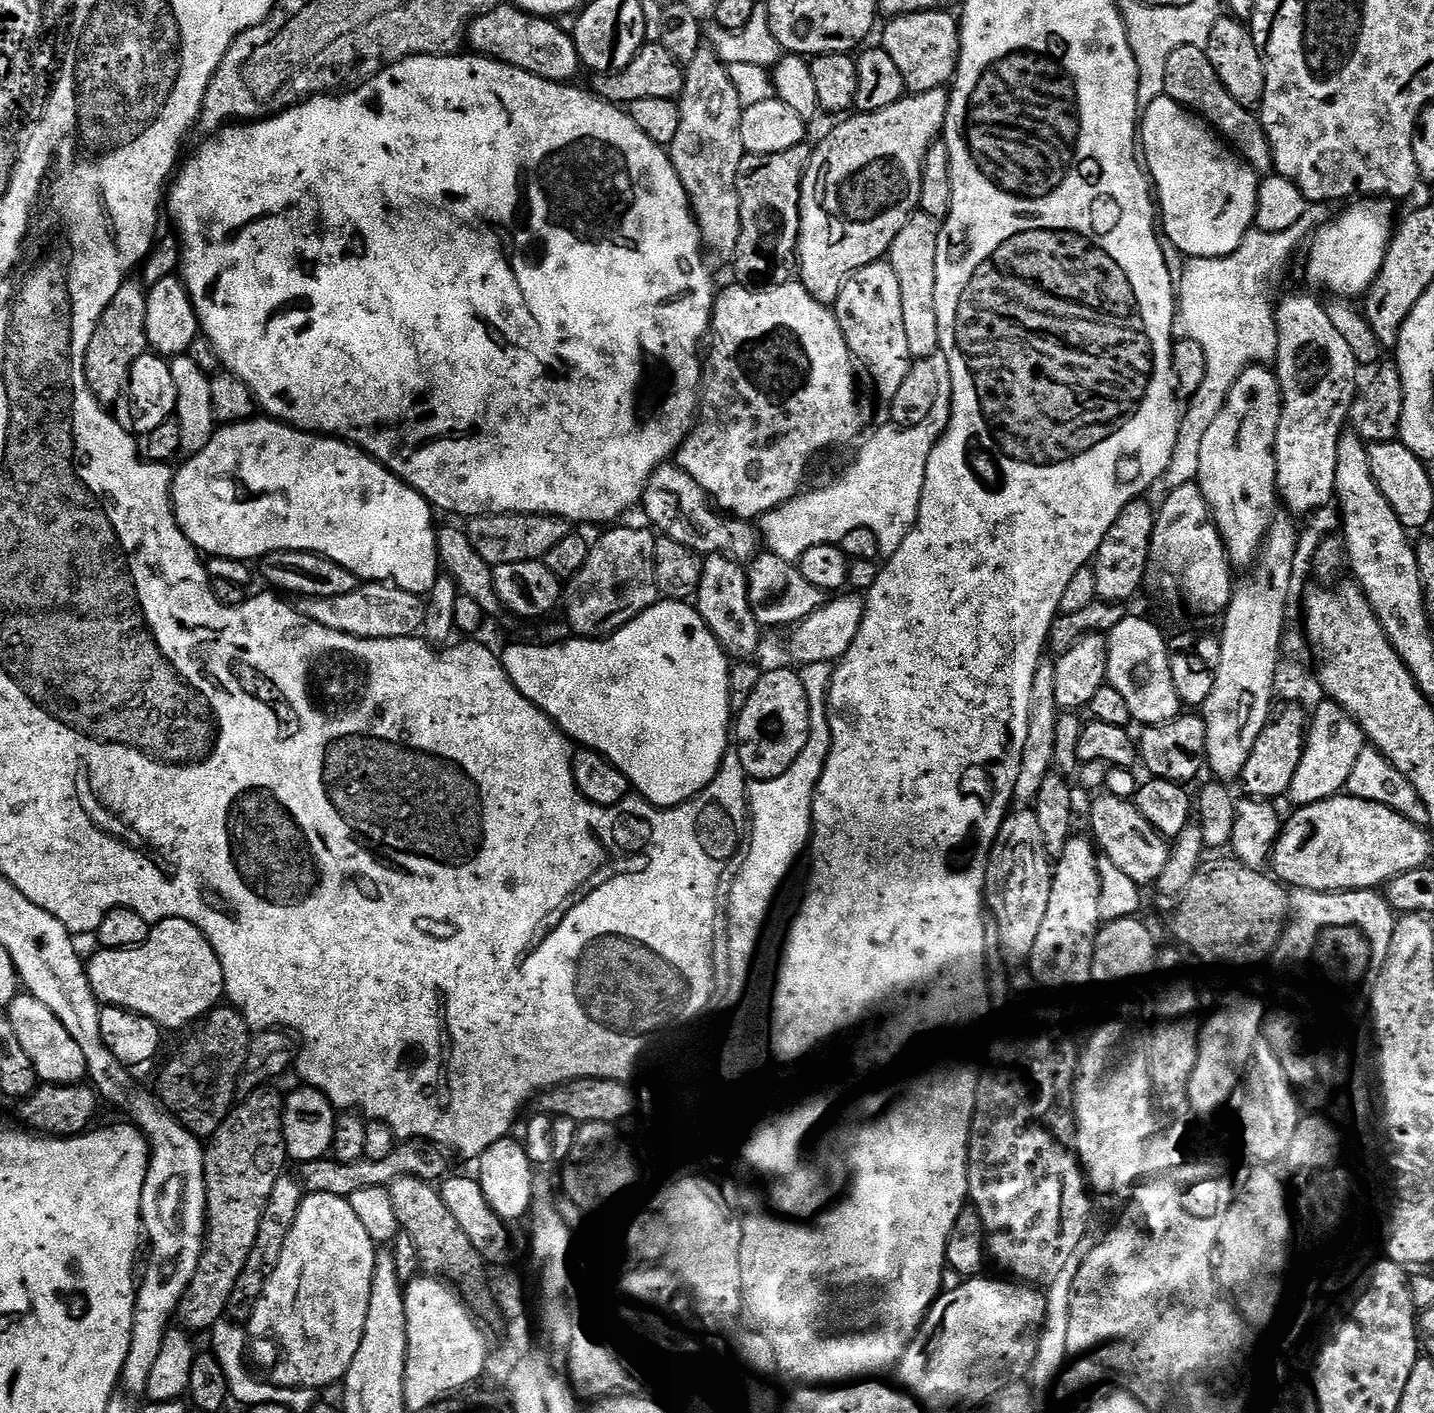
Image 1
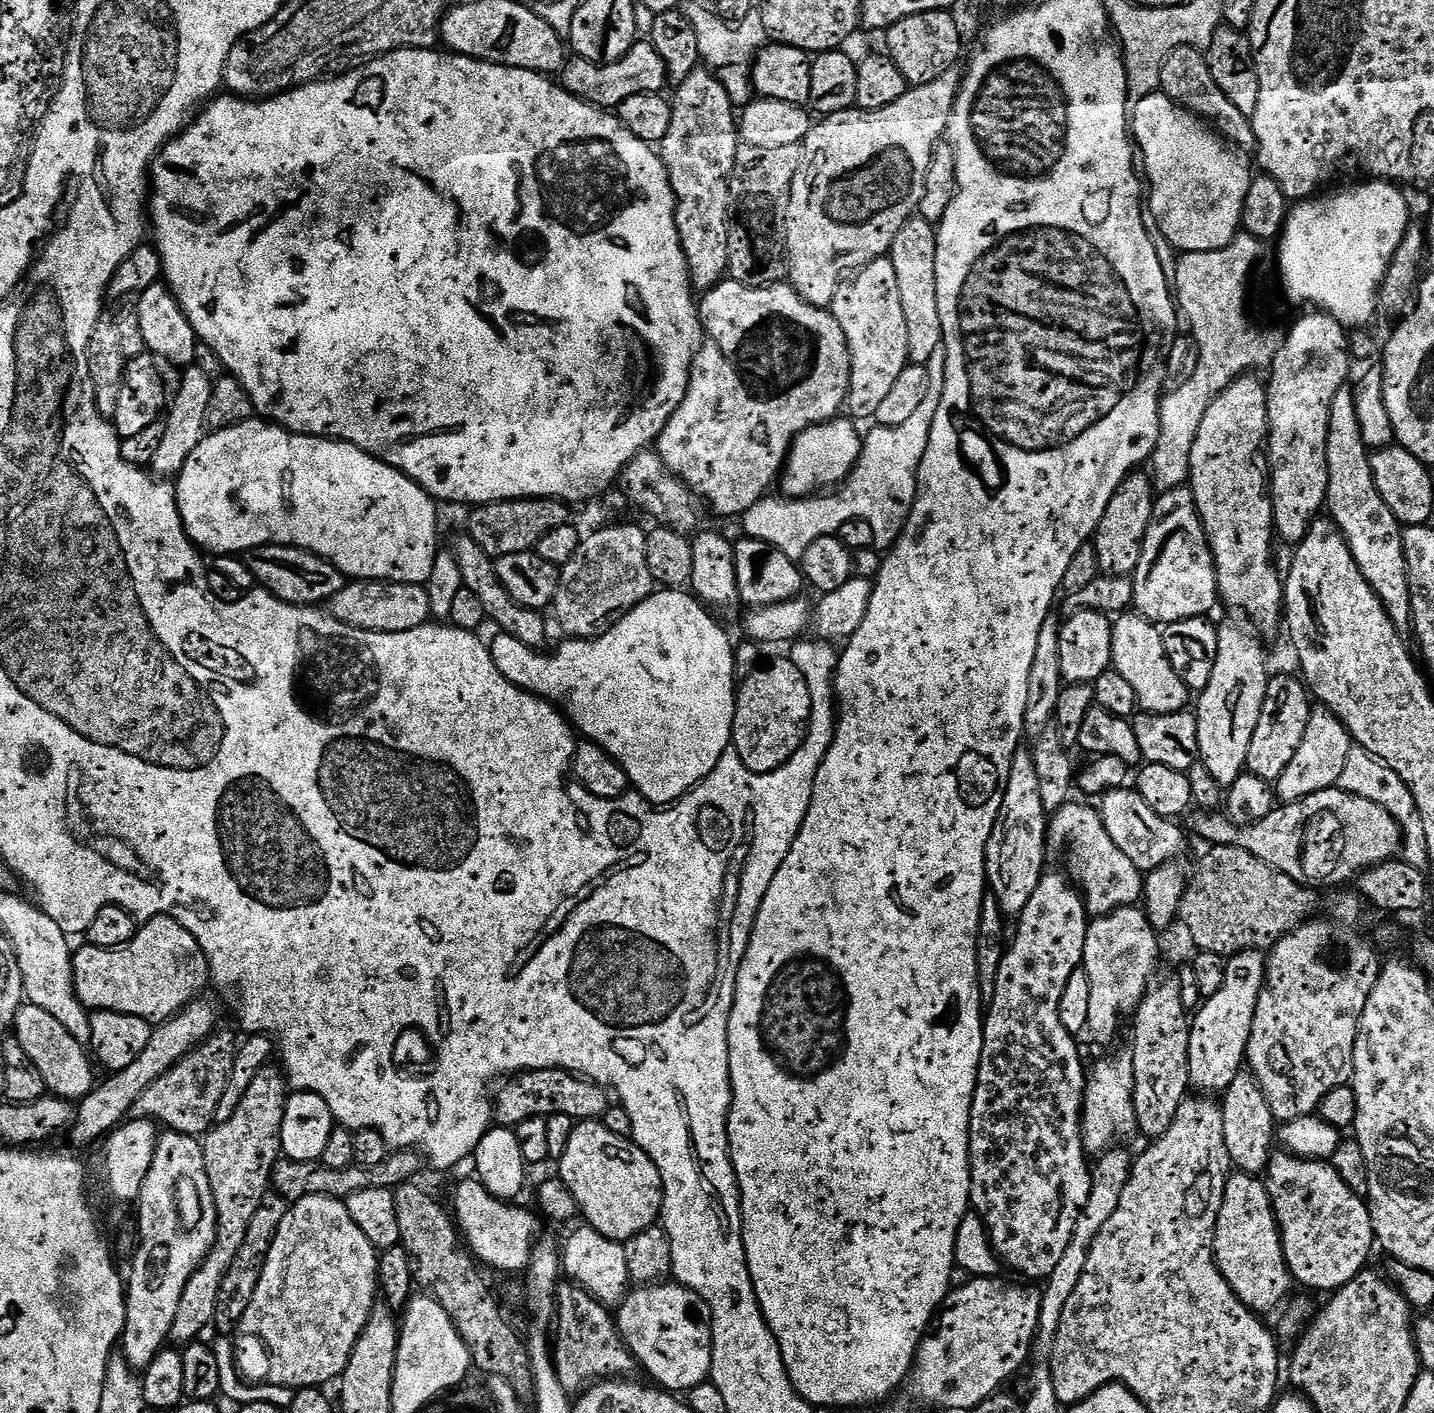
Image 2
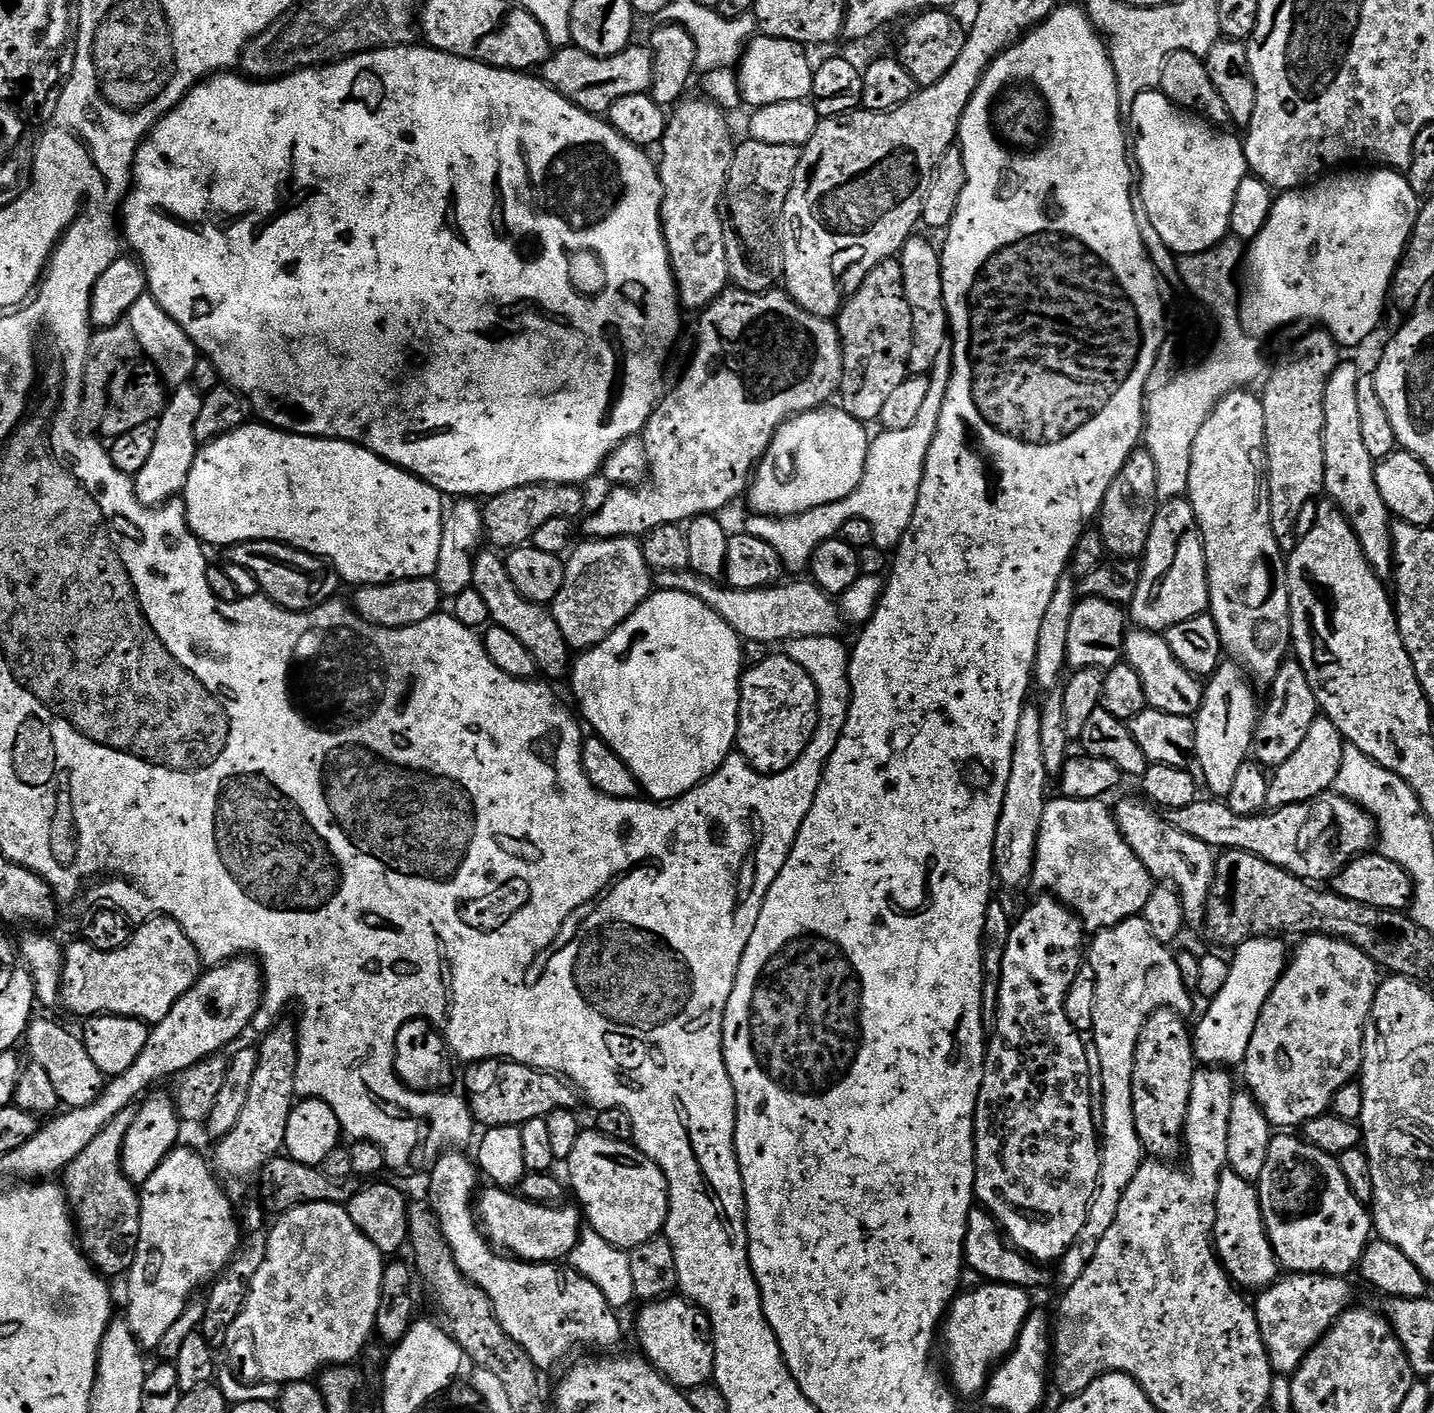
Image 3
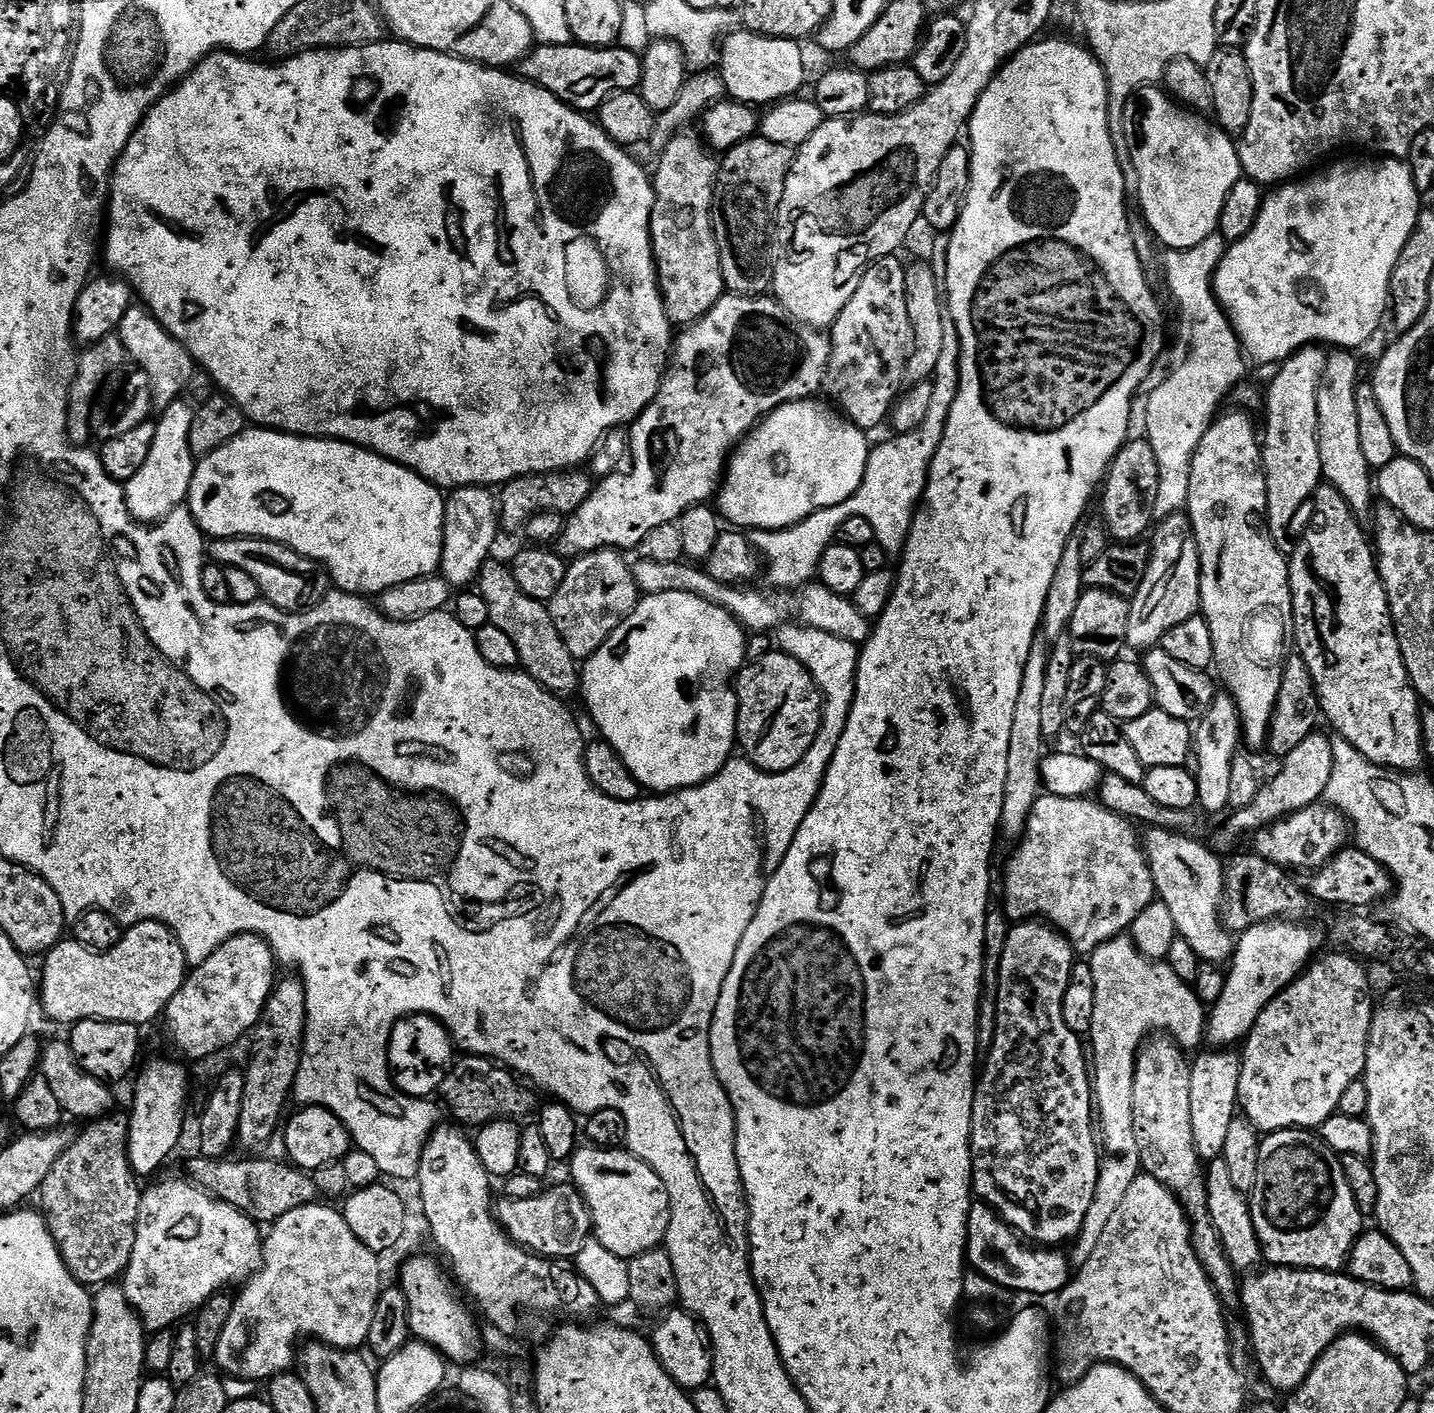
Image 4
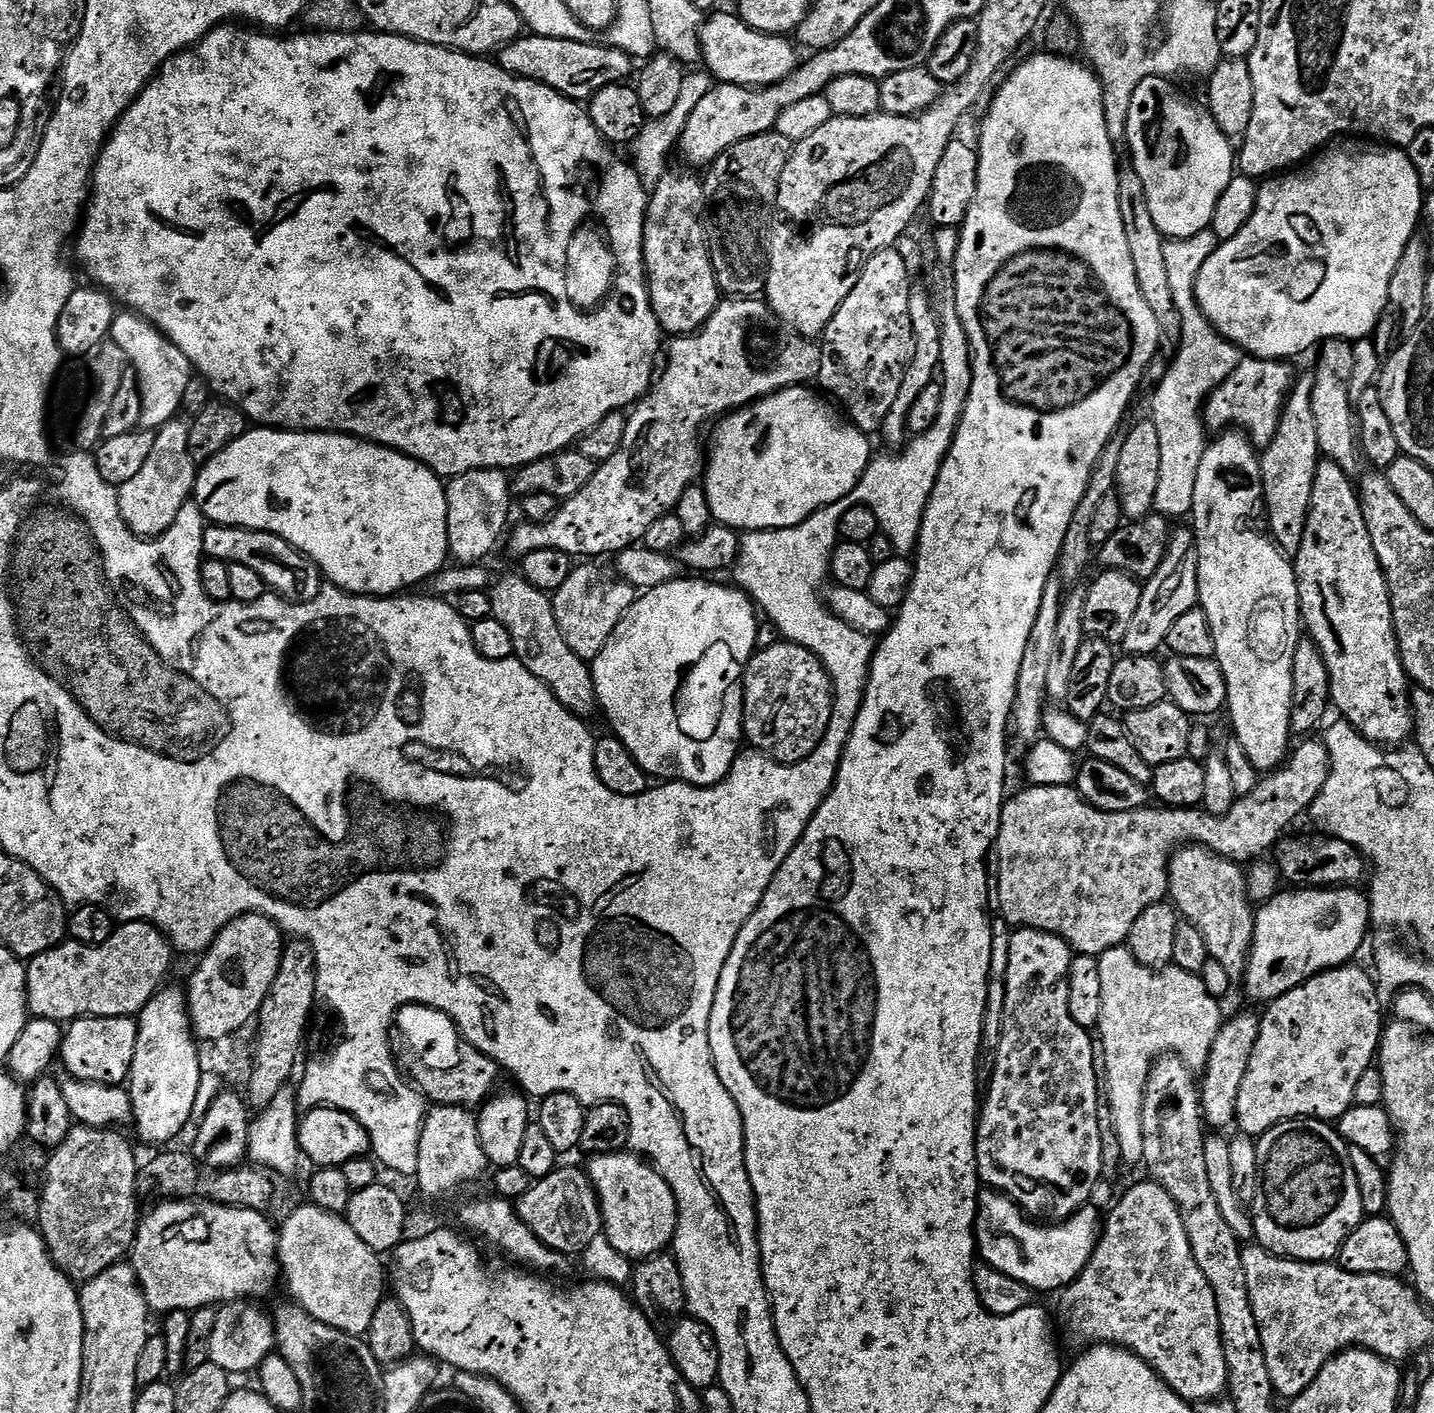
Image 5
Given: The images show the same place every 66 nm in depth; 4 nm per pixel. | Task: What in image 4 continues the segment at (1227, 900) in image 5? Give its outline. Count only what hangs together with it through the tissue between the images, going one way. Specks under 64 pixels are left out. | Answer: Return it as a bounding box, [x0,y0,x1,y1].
[1144,828,1235,961]

